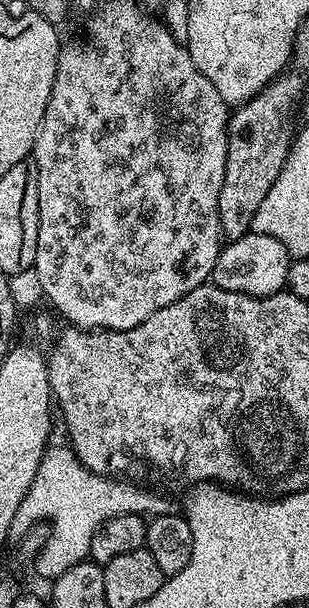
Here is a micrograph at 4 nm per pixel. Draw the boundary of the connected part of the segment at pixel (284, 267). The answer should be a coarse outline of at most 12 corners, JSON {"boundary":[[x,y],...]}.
{"boundary":[[249,232],[221,249],[211,285],[269,298],[293,261],[282,240]]}

